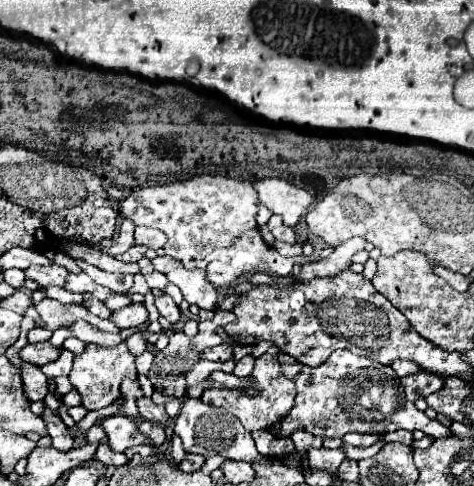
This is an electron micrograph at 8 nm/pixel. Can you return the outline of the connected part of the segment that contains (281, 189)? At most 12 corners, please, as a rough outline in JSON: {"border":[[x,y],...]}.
{"border":[[285,179],[255,181],[259,201],[293,227],[313,195]]}

